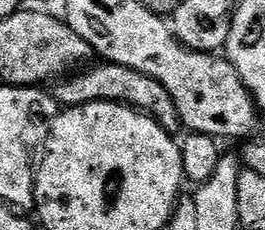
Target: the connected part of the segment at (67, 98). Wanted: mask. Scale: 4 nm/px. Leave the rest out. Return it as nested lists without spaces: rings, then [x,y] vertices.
[[[105,60],[99,61],[97,64],[99,66],[94,66],[95,64],[87,65],[85,68],[61,79],[53,87],[53,89],[55,88],[54,94],[52,90],[53,101],[55,98],[60,104],[59,107],[62,108],[87,106],[93,102],[119,102],[121,106],[133,106],[134,109],[149,114],[169,134],[177,135],[179,133],[180,123],[176,112],[176,104],[172,100],[172,96],[168,96],[164,84],[144,76],[144,72],[136,72],[136,68],[124,68],[124,64],[116,64]]]

